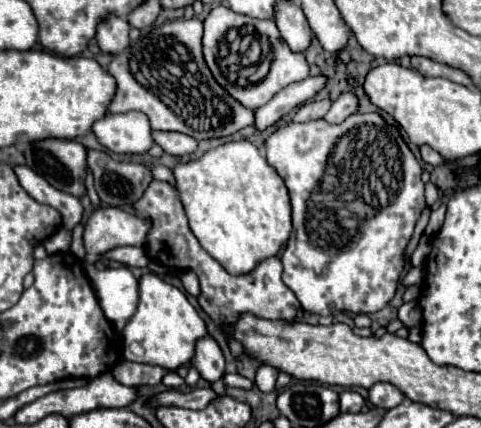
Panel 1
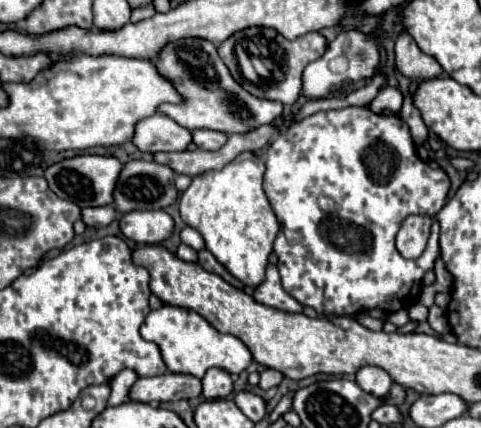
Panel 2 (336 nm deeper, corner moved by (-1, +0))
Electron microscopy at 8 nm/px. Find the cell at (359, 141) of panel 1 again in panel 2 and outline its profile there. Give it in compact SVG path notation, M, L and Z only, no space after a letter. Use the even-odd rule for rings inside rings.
M346 107L346 109L338 109L338 111L320 111L320 113L314 113L314 115L306 117L306 119L302 119L302 121L298 121L298 123L292 125L286 133L280 133L280 135L274 139L274 143L268 147L268 155L266 155L266 173L264 173L264 191L266 191L266 197L268 197L268 201L270 201L270 205L272 205L272 209L274 209L274 213L276 213L276 217L278 217L278 221L280 221L283 230L278 233L278 239L274 241L274 251L276 251L276 255L278 255L278 271L280 271L280 277L282 277L282 285L284 285L284 289L286 289L286 291L296 299L296 301L300 301L302 305L314 307L318 315L326 315L326 317L334 317L334 315L356 315L356 313L360 313L360 311L370 311L370 309L382 309L382 311L386 311L386 313L394 313L394 311L400 311L400 309L410 307L412 303L418 301L418 295L420 295L420 289L422 289L422 281L420 281L420 279L424 277L426 271L432 269L434 259L438 257L438 235L440 235L440 225L438 225L438 221L432 223L432 231L430 231L430 239L428 239L428 247L424 249L424 253L422 253L418 259L412 259L412 261L410 261L410 259L404 259L404 257L396 251L396 247L394 247L394 237L396 237L396 233L398 233L398 229L400 229L400 225L402 225L402 221L404 221L408 215L430 215L430 217L434 217L434 215L442 209L442 205L446 203L448 189L450 189L450 179L448 179L448 175L446 175L442 169L432 169L430 165L426 165L424 161L420 161L420 157L418 157L418 153L416 153L416 147L414 147L414 143L412 143L412 137L410 137L410 129L408 129L408 125L406 125L398 115L376 115L376 113L368 111L366 107ZM300 233L304 235L304 241L302 241L302 243L296 243L296 245L288 245L288 243L286 243L286 238L289 243L303 239ZM284 234L286 237L284 237ZM306 251L310 251L307 254L308 257L311 259L312 255L314 255L314 259L316 259L318 263L310 263L310 261L304 257Z

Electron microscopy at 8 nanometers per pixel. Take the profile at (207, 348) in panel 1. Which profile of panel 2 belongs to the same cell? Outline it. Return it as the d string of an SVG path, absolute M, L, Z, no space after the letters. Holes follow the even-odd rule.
M208 369L206 375L202 377L202 387L204 387L204 397L206 399L224 399L226 395L232 393L232 379L224 369Z

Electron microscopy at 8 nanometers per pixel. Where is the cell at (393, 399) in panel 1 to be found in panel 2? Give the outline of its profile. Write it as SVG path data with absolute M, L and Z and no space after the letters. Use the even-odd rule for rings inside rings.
M362 367L358 373L356 373L356 383L366 391L370 393L372 397L376 399L386 399L390 395L390 389L394 385L394 381L390 379L390 375L380 369L380 367Z

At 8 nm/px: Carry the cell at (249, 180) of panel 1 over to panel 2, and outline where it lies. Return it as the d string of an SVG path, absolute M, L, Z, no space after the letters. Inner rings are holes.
M242 153L220 171L194 177L180 197L182 221L194 227L204 237L206 249L248 287L256 287L264 281L268 255L280 231L280 223L262 189L262 175L264 161L252 153Z

